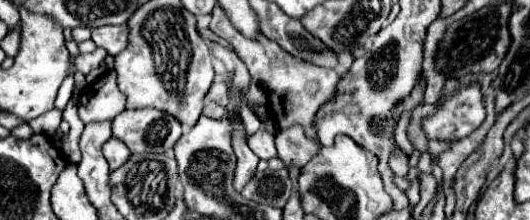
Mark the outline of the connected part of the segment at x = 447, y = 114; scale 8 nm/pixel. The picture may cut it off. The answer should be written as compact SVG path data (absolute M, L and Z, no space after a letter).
M479 85L461 87L443 107L423 121L423 129L429 139L455 141L473 133L485 119L485 109L481 101Z

